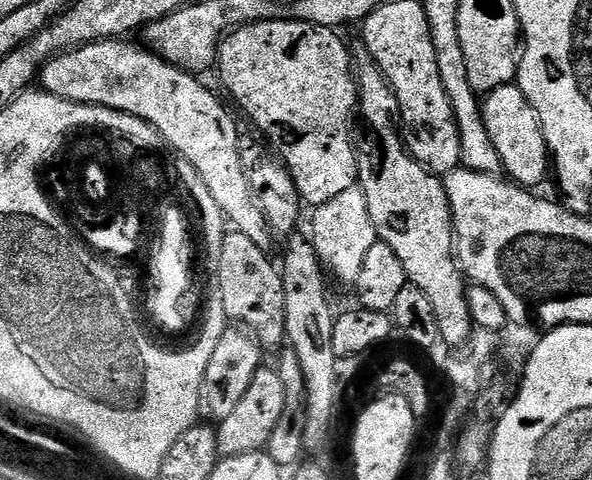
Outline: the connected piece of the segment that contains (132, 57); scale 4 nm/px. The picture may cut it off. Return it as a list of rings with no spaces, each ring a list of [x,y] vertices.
[[[104,39],[101,43],[86,43],[64,55],[54,55],[39,72],[40,86],[55,97],[93,103],[99,108],[122,111],[150,123],[162,140],[194,167],[190,168],[221,207],[226,220],[255,241],[255,245],[271,248],[271,219],[255,198],[255,188],[250,172],[245,172],[246,160],[237,139],[237,123],[229,116],[228,109],[197,80],[200,78],[196,74],[173,66],[144,46],[136,47],[129,42],[133,41]]]

